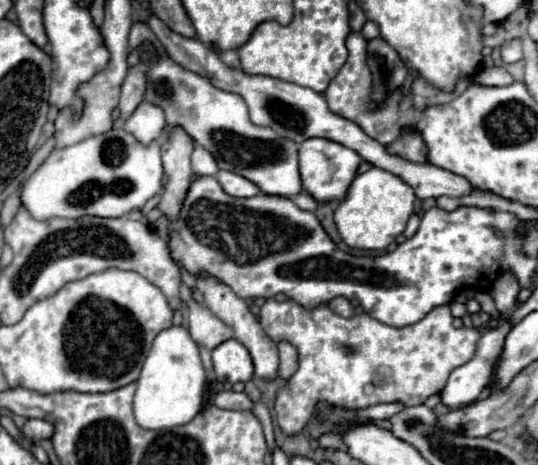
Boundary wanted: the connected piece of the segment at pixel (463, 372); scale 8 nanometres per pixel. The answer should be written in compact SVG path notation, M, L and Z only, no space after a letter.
M502 317L498 329L482 329L482 337L472 361L450 373L450 379L440 393L442 405L446 405L448 409L460 409L478 399L480 391L490 383L492 367L502 353L504 337L510 329L512 325Z

